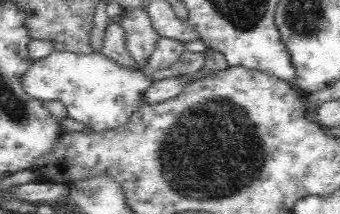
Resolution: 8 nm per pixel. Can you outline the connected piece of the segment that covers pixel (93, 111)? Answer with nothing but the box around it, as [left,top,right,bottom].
[22,51,155,132]

